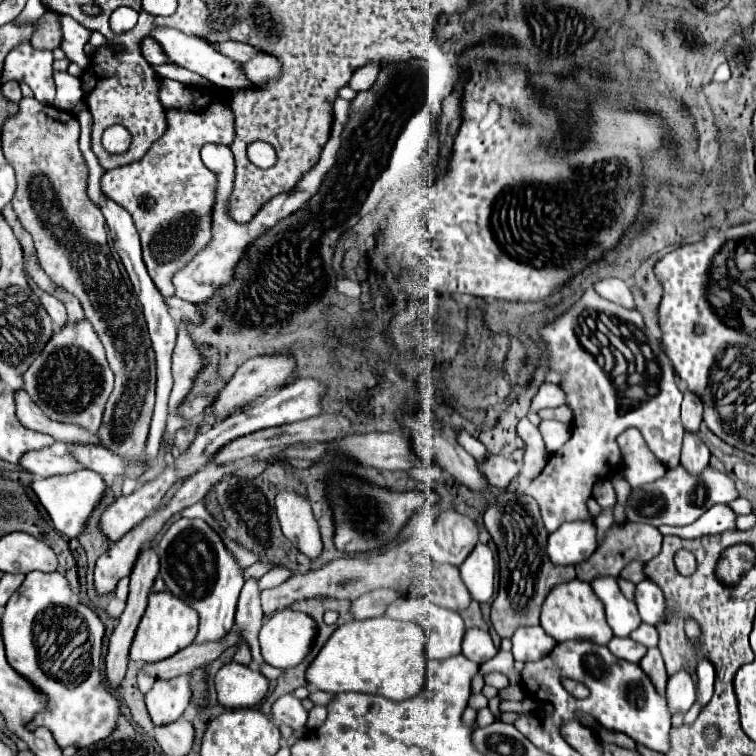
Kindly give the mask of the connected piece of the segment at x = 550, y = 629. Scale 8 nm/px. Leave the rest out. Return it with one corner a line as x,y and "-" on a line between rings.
577,578
555,586
547,594
547,598
543,602
543,610
541,610
541,626
557,642
591,640
595,644
607,644
613,638
613,632
611,632
609,624
605,622
603,602
597,598
597,594
593,592
589,582
581,582

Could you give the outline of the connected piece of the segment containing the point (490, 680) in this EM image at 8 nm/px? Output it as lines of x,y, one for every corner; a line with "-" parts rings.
491,672
491,674
485,676
485,684
495,686
497,690
501,690
501,688
507,688
507,686
509,686
509,680
507,680
507,676
501,674
501,672

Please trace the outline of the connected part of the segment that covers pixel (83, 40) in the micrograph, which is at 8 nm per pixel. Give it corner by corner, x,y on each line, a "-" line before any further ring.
59,16
61,20
61,28
63,28
63,42
61,42
61,50
67,54
69,60
73,60
75,64
79,64
81,68
89,66
89,58
83,52
83,46
89,42
91,38
91,30
87,30
85,26
77,24
73,18
69,16

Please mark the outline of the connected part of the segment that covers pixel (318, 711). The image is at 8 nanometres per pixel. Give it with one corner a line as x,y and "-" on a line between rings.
315,706
311,712
309,712
309,722
307,722
307,730
315,730
317,726
321,726
327,718
327,708
323,706

